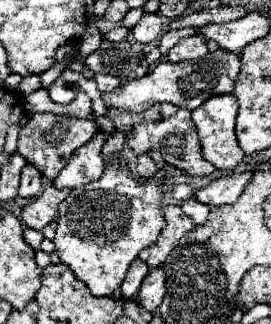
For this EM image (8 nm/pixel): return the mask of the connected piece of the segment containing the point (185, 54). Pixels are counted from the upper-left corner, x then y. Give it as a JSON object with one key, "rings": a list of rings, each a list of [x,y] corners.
{"rings":[[[189,36],[179,40],[167,54],[169,62],[183,62],[183,60],[199,60],[205,58],[207,44],[203,36]]]}

